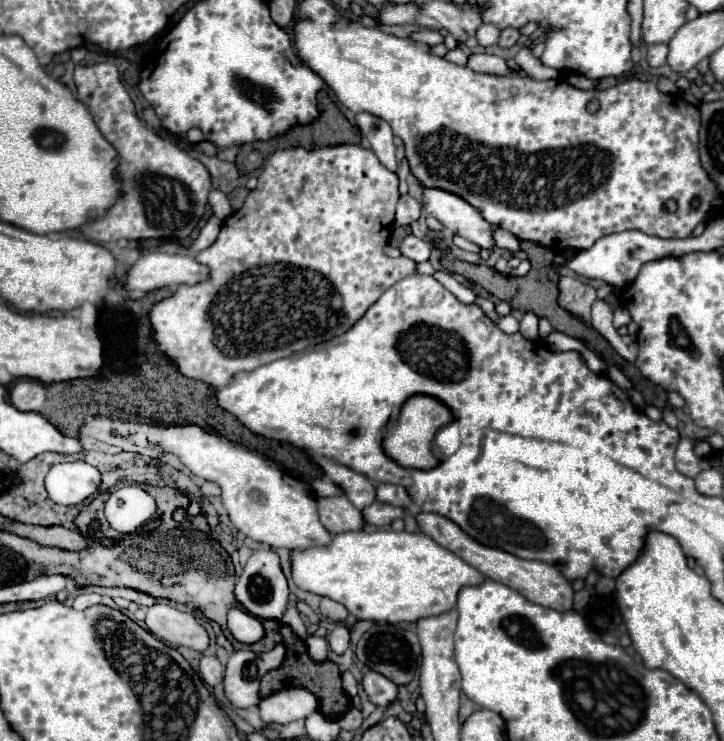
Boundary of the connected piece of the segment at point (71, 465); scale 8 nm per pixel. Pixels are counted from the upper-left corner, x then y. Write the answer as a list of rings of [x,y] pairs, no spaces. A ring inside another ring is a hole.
[[[63,462],[45,476],[45,490],[55,504],[75,506],[97,492],[101,472],[87,462]]]

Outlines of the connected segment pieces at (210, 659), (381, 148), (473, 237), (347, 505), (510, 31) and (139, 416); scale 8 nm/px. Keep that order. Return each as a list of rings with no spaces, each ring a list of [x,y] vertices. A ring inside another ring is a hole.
[[[203,656],[199,672],[203,682],[209,686],[217,686],[223,680],[223,666],[215,656]]]
[[[359,112],[357,114],[357,126],[361,134],[369,140],[373,152],[377,158],[387,166],[389,170],[397,170],[397,160],[395,160],[395,144],[393,144],[393,132],[391,126],[385,120],[379,120],[377,116],[369,112]]]
[[[423,188],[423,210],[455,234],[479,244],[481,248],[493,248],[491,224],[461,196],[443,192],[441,188]]]
[[[329,496],[317,498],[319,520],[331,534],[363,530],[363,514],[357,510],[345,496]]]
[[[505,28],[497,40],[499,48],[511,48],[519,40],[519,32],[515,28]]]
[[[175,286],[159,288],[153,292],[147,292],[139,300],[125,300],[123,312],[119,304],[117,306],[103,306],[99,310],[99,322],[97,332],[103,340],[103,368],[99,370],[99,376],[87,378],[87,380],[67,380],[67,382],[55,382],[45,384],[47,388],[47,402],[43,406],[45,412],[41,412],[55,428],[59,428],[67,436],[79,436],[79,428],[87,414],[101,414],[109,418],[121,418],[121,420],[137,420],[137,422],[153,422],[153,424],[199,424],[207,432],[221,434],[229,440],[239,442],[241,430],[245,426],[229,412],[217,406],[217,398],[211,386],[185,378],[177,368],[157,350],[151,328],[149,328],[149,310],[155,302],[171,296]],[[131,356],[145,356],[145,358],[131,358]]]

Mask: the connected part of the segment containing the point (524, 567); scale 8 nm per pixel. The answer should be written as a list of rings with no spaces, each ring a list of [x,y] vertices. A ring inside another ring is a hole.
[[[419,512],[415,516],[415,520],[419,524],[419,530],[425,536],[431,536],[439,546],[447,548],[449,552],[453,552],[455,556],[459,556],[461,560],[465,560],[467,564],[477,568],[485,578],[491,578],[495,582],[501,582],[501,584],[507,584],[509,588],[519,590],[527,600],[531,600],[539,606],[547,606],[547,608],[553,608],[553,610],[559,610],[559,612],[573,608],[573,588],[557,566],[543,564],[543,562],[537,562],[537,560],[523,560],[523,558],[511,556],[509,552],[503,552],[501,548],[483,546],[475,538],[467,536],[453,520],[441,516],[441,514]]]

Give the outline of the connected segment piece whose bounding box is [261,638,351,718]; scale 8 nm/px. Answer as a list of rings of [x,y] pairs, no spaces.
[[[297,638],[297,642],[289,642],[283,644],[287,648],[287,656],[283,660],[283,668],[275,668],[271,672],[267,672],[265,682],[263,682],[263,692],[261,696],[269,696],[275,690],[281,690],[281,686],[303,686],[307,690],[311,690],[317,698],[319,698],[319,708],[325,716],[329,718],[339,718],[343,712],[347,712],[351,708],[351,698],[343,692],[341,686],[341,672],[333,662],[315,662],[309,658],[305,644]]]

